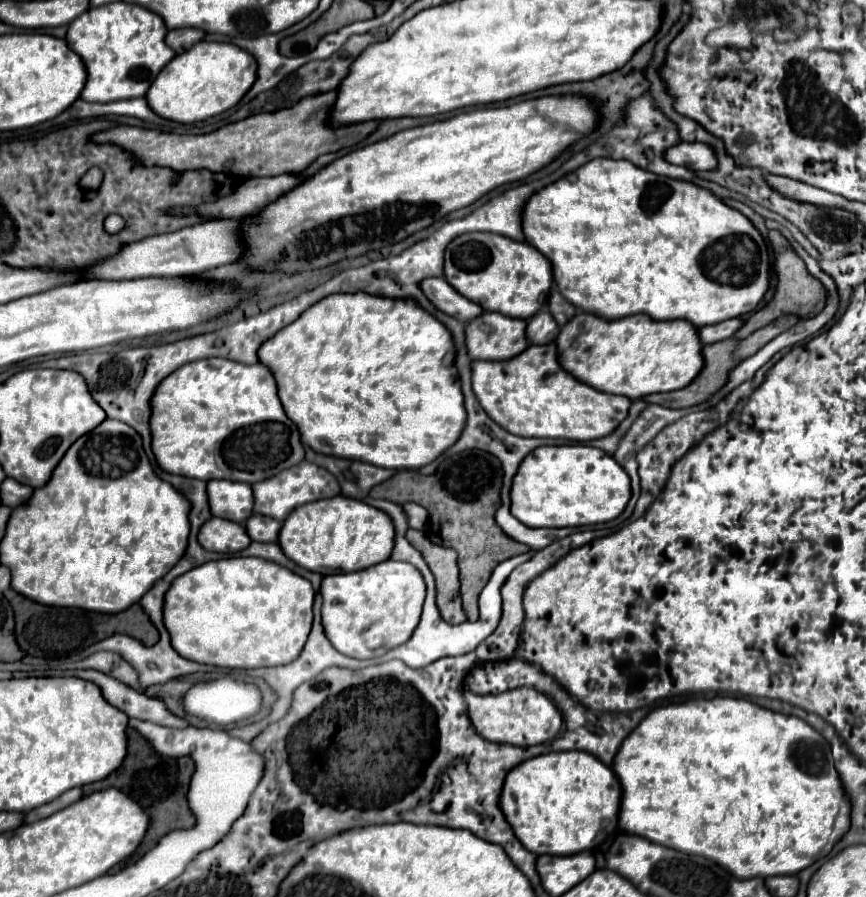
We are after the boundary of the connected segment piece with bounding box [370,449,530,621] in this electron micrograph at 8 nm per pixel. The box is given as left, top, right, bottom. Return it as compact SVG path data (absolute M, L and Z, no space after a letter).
M462 451L446 457L434 475L420 475L416 471L398 471L388 481L372 487L374 499L386 499L392 503L414 501L430 513L426 535L430 541L442 547L452 547L458 553L460 567L460 593L468 621L478 619L478 593L490 579L494 565L514 555L526 553L530 547L522 545L502 533L494 521L494 513L500 507L502 467L498 459L486 451Z

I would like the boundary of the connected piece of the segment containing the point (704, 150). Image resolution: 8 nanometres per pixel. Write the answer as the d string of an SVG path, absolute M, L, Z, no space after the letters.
M676 143L674 147L666 149L666 161L674 165L688 167L692 171L706 171L718 165L714 161L714 153L710 153L708 145L698 143Z

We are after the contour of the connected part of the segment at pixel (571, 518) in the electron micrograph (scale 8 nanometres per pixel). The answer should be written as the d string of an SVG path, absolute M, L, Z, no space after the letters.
M546 445L524 457L512 479L510 511L530 527L580 527L618 517L630 499L630 479L612 455L588 445Z

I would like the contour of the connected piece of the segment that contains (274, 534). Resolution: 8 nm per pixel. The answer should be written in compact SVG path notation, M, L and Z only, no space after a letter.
M252 515L246 521L246 533L252 541L276 541L278 539L278 531L280 531L282 523L266 517L266 515Z

